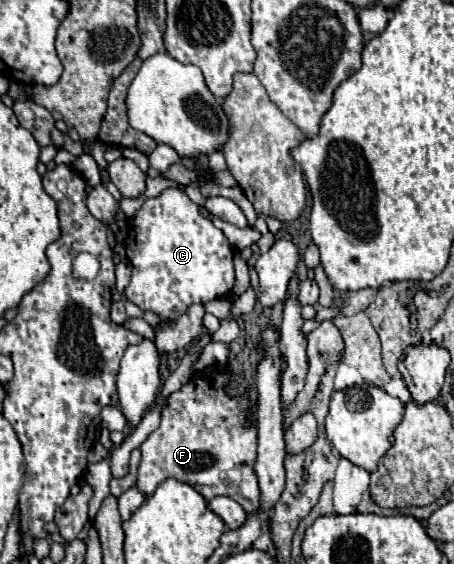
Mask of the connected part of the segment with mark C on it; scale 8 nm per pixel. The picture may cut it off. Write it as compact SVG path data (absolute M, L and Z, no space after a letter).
M166 188L160 196L148 198L140 210L130 218L130 232L126 238L126 254L132 264L132 280L126 288L130 302L140 306L140 310L152 310L160 318L176 318L190 304L204 304L208 300L226 296L234 286L234 264L232 264L232 244L220 228L216 228L208 218L198 214L198 206L180 188Z

